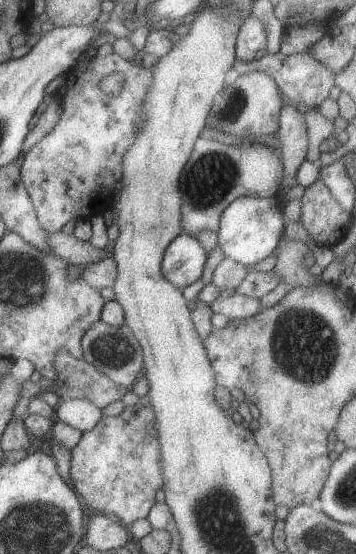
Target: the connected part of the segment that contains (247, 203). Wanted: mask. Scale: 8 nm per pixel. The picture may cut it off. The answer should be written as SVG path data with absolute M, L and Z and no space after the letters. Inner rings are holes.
M246 196L237 199L225 211L219 231L220 247L226 252L227 257L252 267L268 259L272 253L278 253L290 222L284 215L286 204L279 196L275 198Z

